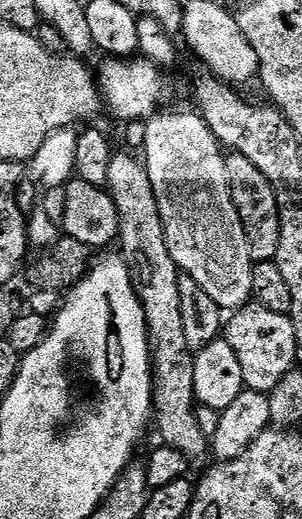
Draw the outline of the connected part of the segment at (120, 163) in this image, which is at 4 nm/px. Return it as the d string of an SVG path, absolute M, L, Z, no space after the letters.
M115 151L110 157L106 188L114 199L118 211L118 239L122 244L120 255L126 263L132 286L144 306L146 329L150 339L150 377L154 383L154 411L156 432L162 435L161 443L180 450L190 462L202 460L211 451L211 441L200 430L196 410L196 381L192 374L195 353L184 335L184 314L180 311L180 271L169 254L165 241L164 222L156 202L152 182L145 163L129 151Z

